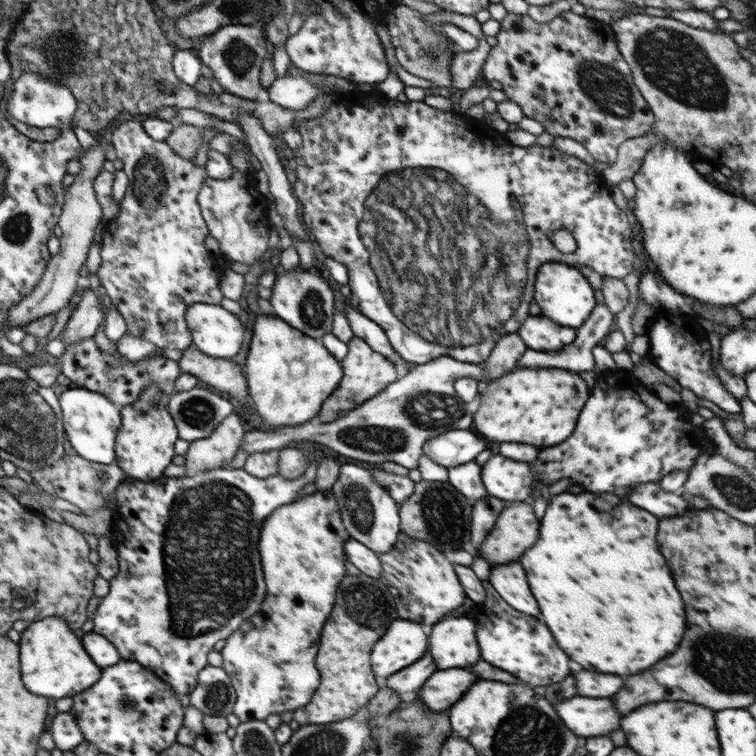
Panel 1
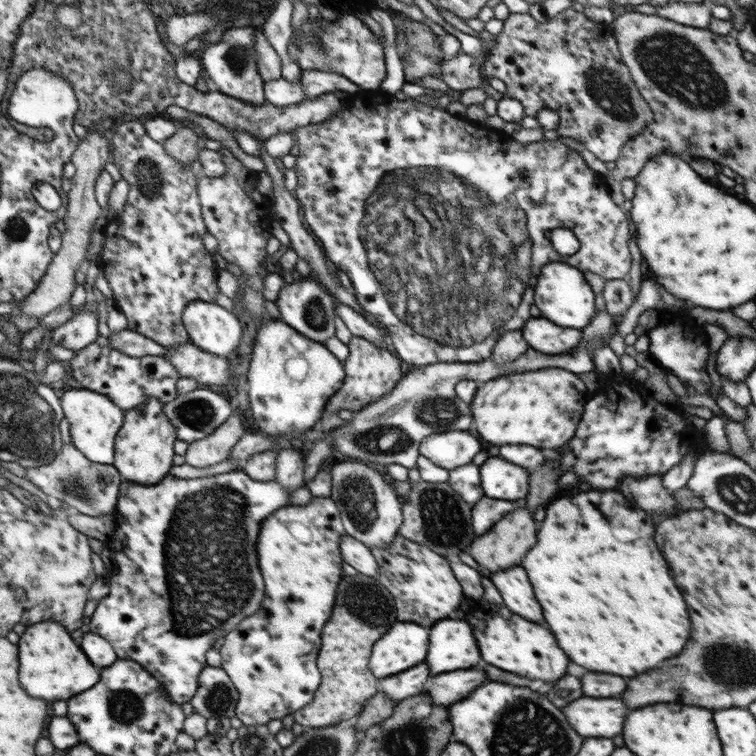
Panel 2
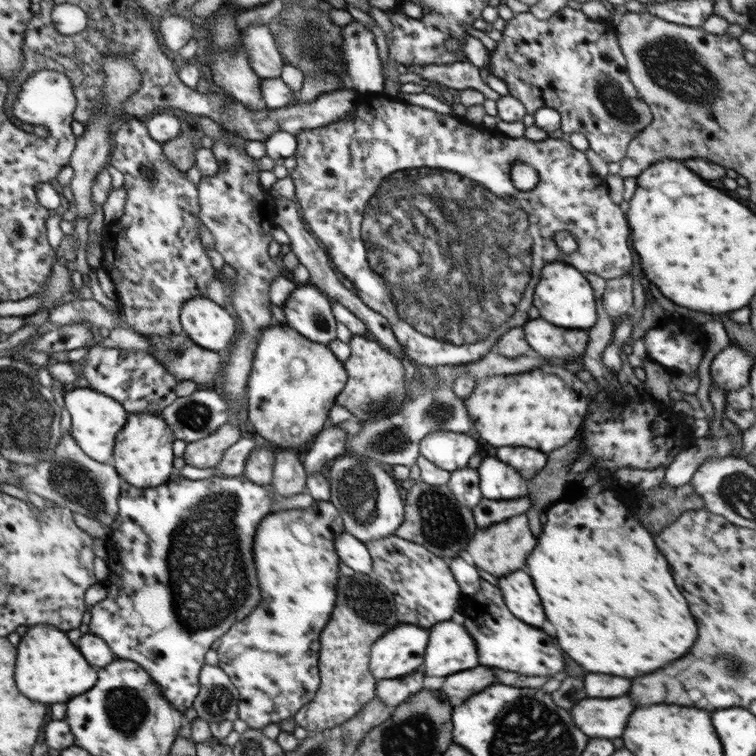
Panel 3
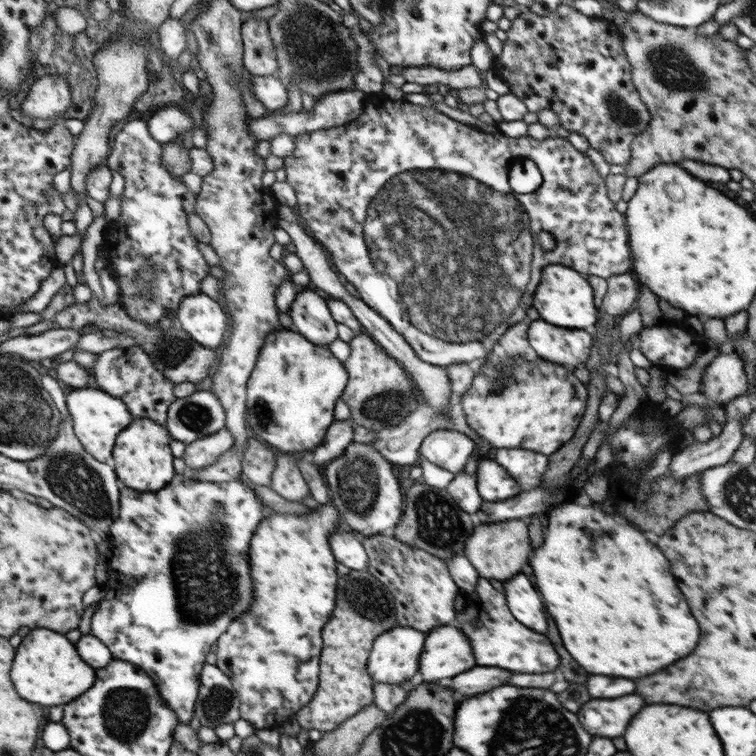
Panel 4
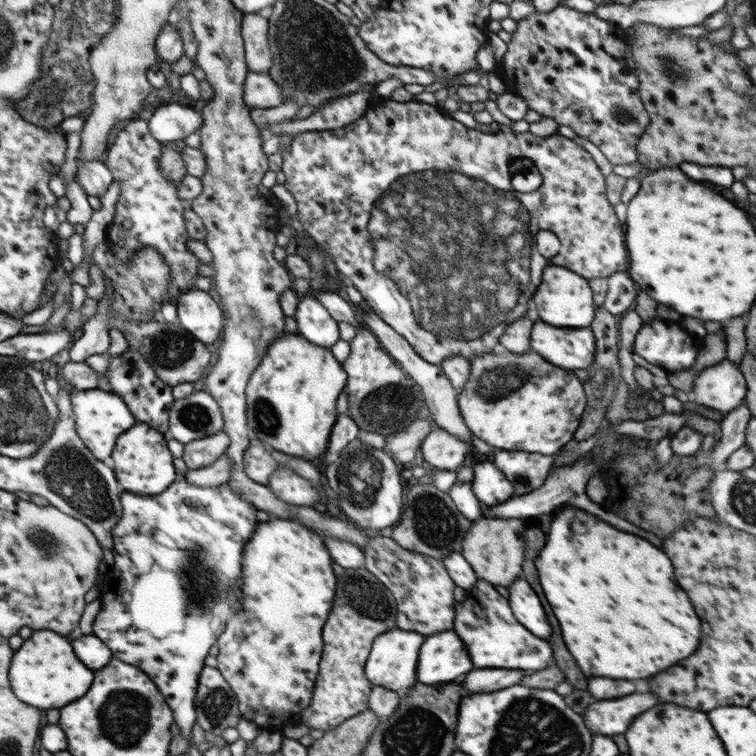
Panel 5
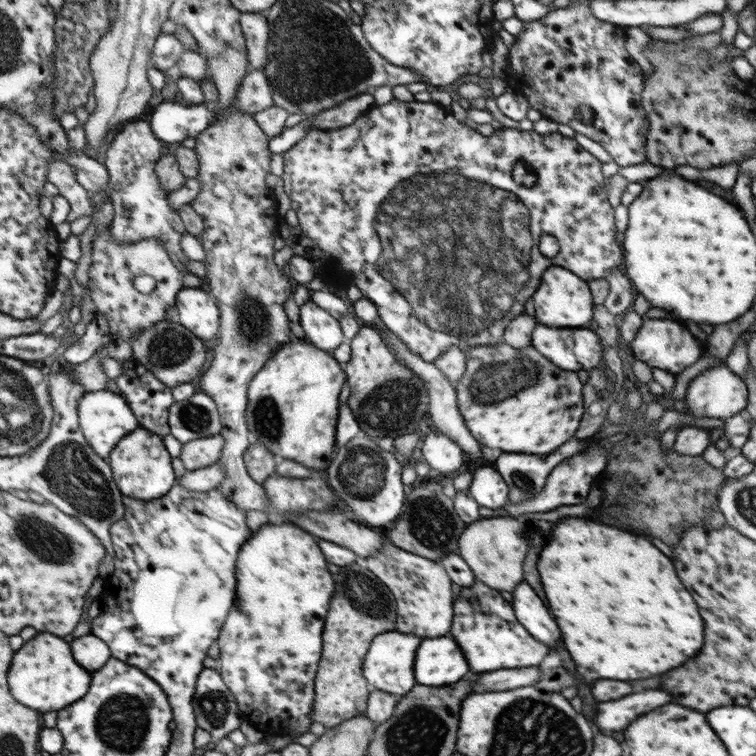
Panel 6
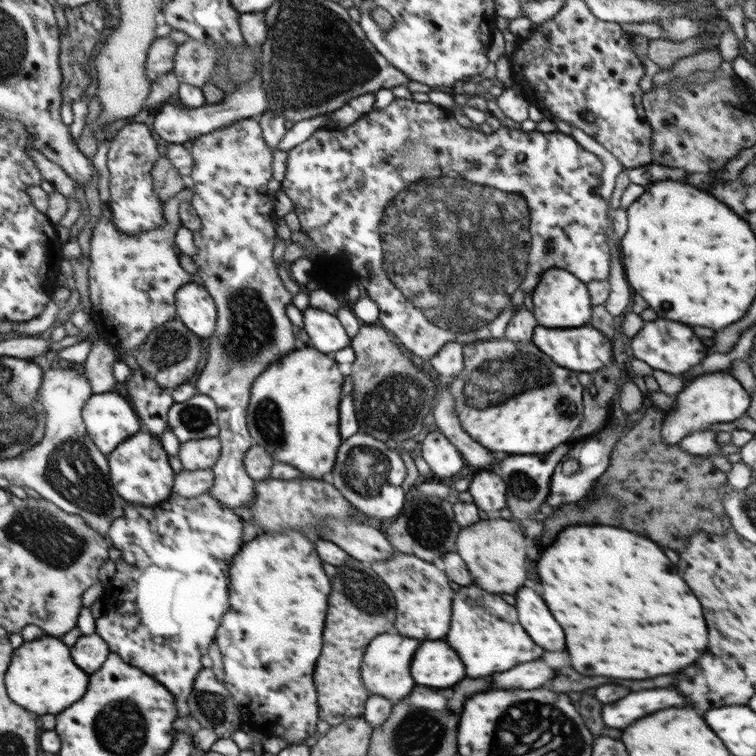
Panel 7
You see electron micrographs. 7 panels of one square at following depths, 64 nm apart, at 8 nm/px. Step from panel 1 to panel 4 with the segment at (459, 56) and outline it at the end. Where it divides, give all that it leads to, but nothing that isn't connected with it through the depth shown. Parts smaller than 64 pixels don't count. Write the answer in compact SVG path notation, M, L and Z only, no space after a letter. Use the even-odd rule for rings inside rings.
M470 65L458 67L456 70L444 70L436 67L402 67L393 68L394 71L404 76L406 82L416 82L416 84L444 84L450 88L482 88L487 100L496 101L499 95L490 88L486 88L482 83L483 72Z

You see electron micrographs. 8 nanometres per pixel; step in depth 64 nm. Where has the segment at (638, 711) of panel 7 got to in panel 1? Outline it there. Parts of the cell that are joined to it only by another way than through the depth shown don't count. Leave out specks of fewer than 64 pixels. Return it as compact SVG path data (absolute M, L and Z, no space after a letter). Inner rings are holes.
M574 696L558 702L556 712L564 726L576 736L606 736L618 728L618 712L610 698L584 698Z

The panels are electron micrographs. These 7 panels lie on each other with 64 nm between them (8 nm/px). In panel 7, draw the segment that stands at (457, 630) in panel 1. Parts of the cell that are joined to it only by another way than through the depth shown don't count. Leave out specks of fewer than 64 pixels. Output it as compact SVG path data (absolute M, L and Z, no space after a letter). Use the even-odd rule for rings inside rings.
M426 640L414 653L410 676L416 685L446 689L458 684L466 674L462 660L446 640Z

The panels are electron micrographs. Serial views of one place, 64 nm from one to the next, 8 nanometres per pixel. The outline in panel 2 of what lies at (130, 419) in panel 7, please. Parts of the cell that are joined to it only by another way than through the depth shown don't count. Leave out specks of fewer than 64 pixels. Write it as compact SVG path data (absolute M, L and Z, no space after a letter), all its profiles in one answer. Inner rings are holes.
M66 387L61 400L63 414L70 423L71 442L88 457L88 460L98 464L112 465L114 460L114 436L122 430L122 422L126 418L126 412L122 412L118 406L114 406L112 400L108 400L104 394L80 387L73 389Z

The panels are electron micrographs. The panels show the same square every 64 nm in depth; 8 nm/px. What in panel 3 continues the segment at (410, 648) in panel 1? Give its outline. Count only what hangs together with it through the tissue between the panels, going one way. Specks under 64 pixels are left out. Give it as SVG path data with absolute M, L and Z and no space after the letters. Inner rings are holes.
M400 624L372 646L370 672L377 678L396 679L423 664L428 632L414 624Z

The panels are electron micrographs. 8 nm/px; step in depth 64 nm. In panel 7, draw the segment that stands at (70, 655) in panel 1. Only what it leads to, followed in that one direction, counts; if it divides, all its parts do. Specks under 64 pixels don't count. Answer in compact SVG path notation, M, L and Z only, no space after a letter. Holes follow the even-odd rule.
M41 636L32 642L24 642L14 650L12 664L6 672L6 688L12 700L22 708L28 708L41 717L46 714L58 715L64 708L78 702L86 694L88 673L72 661L70 648L61 638Z

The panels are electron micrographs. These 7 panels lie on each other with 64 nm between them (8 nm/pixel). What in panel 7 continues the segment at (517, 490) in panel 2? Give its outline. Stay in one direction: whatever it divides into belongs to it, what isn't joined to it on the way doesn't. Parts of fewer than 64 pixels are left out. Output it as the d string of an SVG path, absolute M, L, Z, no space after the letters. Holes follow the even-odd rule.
M482 470L475 474L468 492L484 516L496 516L499 510L507 507L506 484L494 472Z

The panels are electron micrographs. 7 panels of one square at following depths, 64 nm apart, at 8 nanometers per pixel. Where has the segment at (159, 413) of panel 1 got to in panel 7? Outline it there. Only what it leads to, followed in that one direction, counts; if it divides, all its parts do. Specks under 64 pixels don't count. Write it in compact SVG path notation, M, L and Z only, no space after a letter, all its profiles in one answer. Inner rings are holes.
M144 430L124 439L117 450L107 455L111 481L124 502L152 507L170 496L175 480L166 451L160 444L160 438L154 438L150 431Z

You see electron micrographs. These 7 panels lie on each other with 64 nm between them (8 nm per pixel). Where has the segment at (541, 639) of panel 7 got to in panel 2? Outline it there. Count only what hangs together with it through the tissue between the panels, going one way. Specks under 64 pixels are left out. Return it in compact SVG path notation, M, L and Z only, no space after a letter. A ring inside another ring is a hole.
M522 565L494 572L490 575L490 580L507 608L524 616L526 620L542 622L542 608L534 598L532 586L528 582L528 576Z

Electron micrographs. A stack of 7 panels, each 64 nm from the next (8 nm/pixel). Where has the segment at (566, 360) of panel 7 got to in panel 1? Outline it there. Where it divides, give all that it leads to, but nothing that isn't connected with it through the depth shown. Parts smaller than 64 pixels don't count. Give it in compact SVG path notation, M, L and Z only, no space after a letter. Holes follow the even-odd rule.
M528 316L518 330L520 338L526 342L528 348L548 352L548 350L560 350L566 344L572 344L576 338L575 328L564 328L556 322L540 316Z

